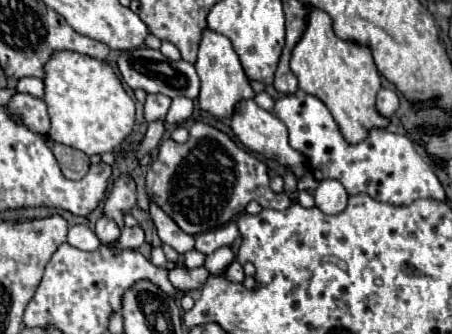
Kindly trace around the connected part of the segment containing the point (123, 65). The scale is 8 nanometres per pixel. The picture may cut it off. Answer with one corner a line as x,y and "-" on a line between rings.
137,47
137,49
129,49
123,51
117,59
117,67
119,73
123,77
123,81
131,87
131,89
145,89
147,93
163,93
167,97
189,97
189,99
197,99
199,97
199,89
201,89
201,81
197,75
197,69
193,63
187,63
183,59
179,61
171,61
167,59
161,51
155,49
147,49
147,47

